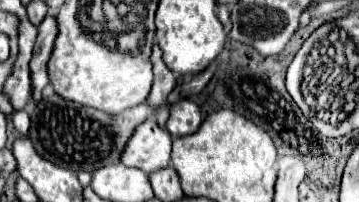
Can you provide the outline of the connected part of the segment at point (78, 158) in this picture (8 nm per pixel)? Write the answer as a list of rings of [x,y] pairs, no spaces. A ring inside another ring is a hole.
[[[52,94],[34,106],[28,136],[42,158],[74,172],[86,170],[92,174],[102,166],[116,164],[126,148],[126,142],[130,140],[130,134],[134,134],[136,126],[150,116],[154,116],[154,108],[150,104],[140,104],[112,116],[102,110],[80,106],[78,102],[66,102],[62,96]]]

